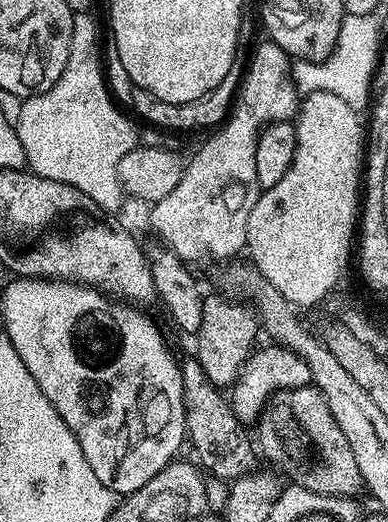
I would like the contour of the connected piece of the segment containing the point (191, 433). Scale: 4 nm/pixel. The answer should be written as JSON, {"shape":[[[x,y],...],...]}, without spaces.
{"shape":[[[188,358],[188,361],[181,363],[180,377],[183,378],[186,436],[190,444],[192,440],[199,467],[221,482],[231,482],[240,476],[247,476],[253,471],[255,464],[252,463],[258,460],[258,456],[249,433],[248,436],[244,433],[247,432],[245,425],[232,412],[231,403],[226,399],[225,393],[216,389],[202,374],[201,364],[195,358]]]}

